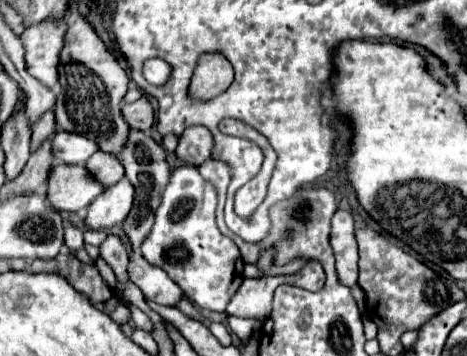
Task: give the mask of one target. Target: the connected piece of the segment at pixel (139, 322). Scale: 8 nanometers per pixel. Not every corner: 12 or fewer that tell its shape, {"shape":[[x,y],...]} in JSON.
{"shape":[[124,303],[132,309],[134,327],[148,333],[154,331],[154,323],[138,307]]}

